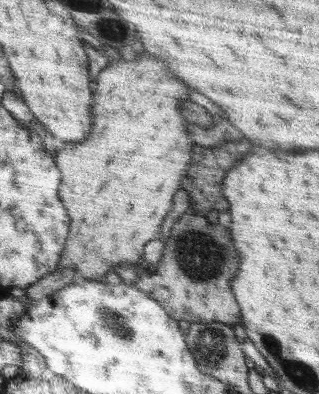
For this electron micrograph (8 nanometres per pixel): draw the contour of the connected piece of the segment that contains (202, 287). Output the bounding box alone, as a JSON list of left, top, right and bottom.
[112,211,241,327]

